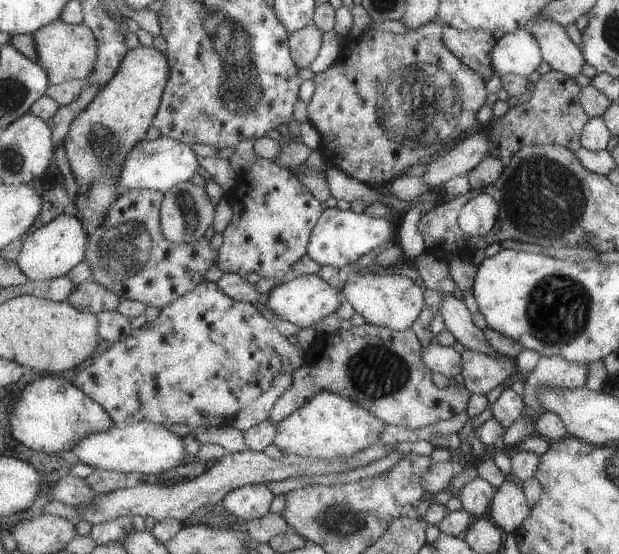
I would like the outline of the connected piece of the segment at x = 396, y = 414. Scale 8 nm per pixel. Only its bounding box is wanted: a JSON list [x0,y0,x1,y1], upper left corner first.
[268,322,471,429]

